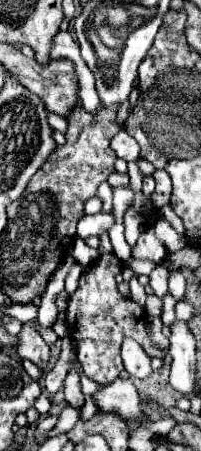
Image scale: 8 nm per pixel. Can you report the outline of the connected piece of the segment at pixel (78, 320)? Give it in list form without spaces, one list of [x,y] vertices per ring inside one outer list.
[[[99,255],[99,259],[93,261],[93,265],[83,271],[79,279],[79,287],[75,293],[69,295],[67,303],[67,325],[69,325],[69,337],[75,343],[77,359],[85,371],[85,375],[101,385],[111,383],[121,373],[121,359],[119,359],[119,343],[125,337],[133,337],[149,357],[163,359],[163,351],[153,345],[151,335],[147,331],[147,315],[141,305],[137,305],[133,299],[127,299],[119,295],[115,277],[121,273],[121,261],[113,255]]]

